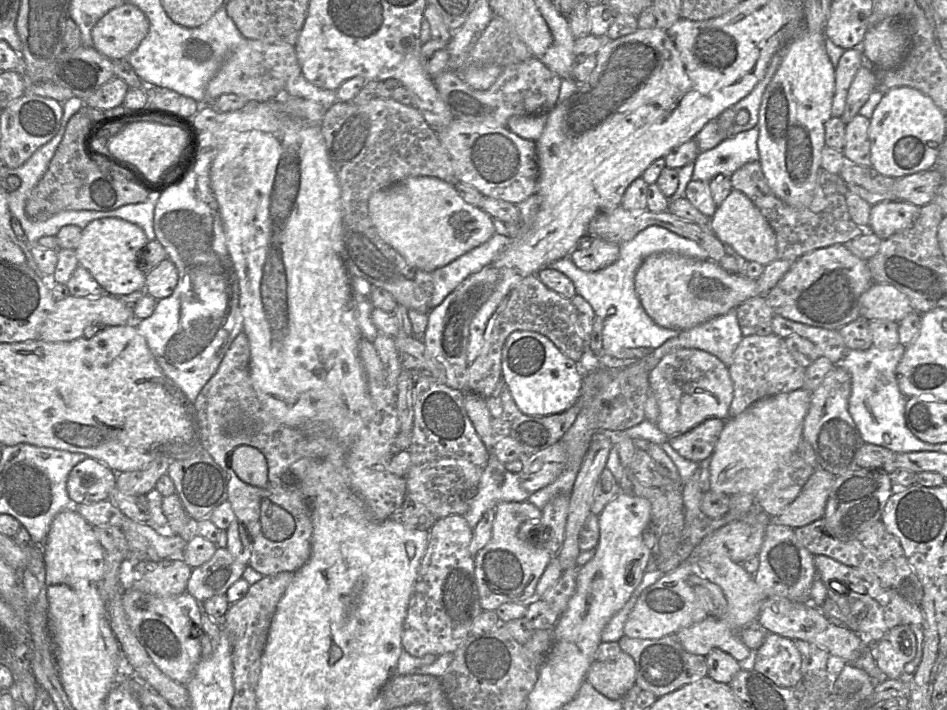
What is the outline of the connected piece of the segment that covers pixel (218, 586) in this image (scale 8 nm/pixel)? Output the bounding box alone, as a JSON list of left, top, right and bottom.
[186,548,246,603]

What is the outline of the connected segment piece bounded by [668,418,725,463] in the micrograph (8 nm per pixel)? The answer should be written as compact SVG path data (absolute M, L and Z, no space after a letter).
M707 419L686 433L669 437L668 443L683 458L699 463L712 455L724 424L722 419Z

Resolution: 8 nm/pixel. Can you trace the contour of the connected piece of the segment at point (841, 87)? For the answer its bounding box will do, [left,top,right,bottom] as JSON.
[831,49,866,117]

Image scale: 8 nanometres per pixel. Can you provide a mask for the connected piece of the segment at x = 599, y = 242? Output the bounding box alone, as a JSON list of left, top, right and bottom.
[569,235,619,271]

